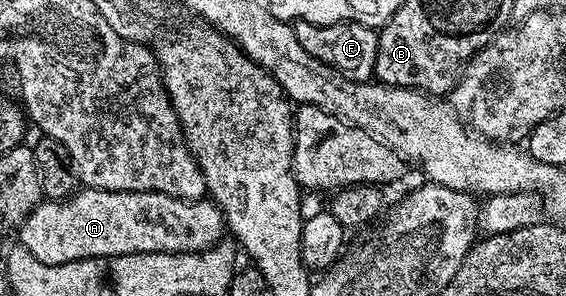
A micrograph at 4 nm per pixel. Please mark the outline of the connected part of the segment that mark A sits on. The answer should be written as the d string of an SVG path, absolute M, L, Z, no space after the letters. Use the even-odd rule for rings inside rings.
M84 187L66 199L49 199L39 203L18 228L19 235L19 246L38 257L38 261L46 265L62 265L79 259L108 261L119 255L134 253L204 251L225 238L226 222L219 207L208 197L179 199L161 191L103 191L97 187Z

